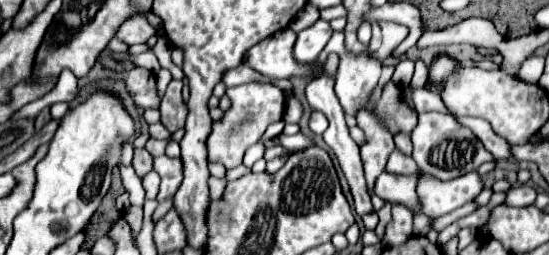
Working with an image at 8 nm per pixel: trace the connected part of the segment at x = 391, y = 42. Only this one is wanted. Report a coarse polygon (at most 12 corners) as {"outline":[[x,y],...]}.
{"outline":[[381,22],[383,44],[373,56],[389,58],[407,38],[407,26]]}

